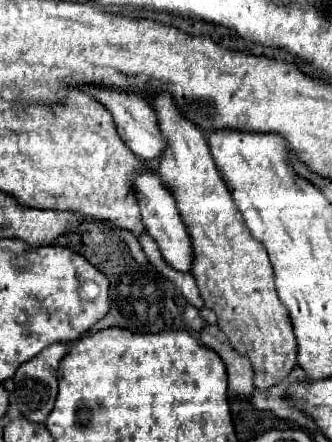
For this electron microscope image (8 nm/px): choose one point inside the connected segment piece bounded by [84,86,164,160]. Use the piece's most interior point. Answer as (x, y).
(135, 120)

